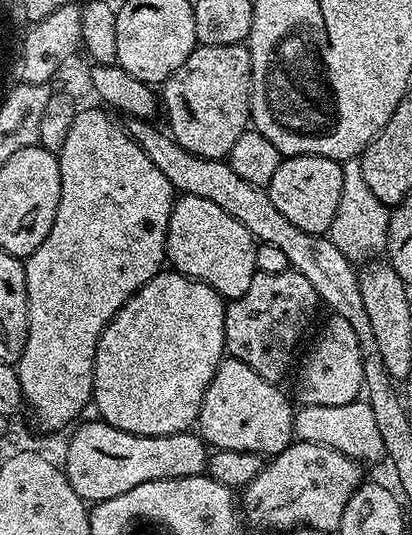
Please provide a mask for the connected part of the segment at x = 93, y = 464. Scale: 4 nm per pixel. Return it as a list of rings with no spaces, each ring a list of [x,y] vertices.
[[[99,419],[79,425],[71,430],[72,438],[68,441],[62,468],[68,476],[70,487],[74,487],[74,491],[85,502],[95,503],[122,495],[130,491],[130,487],[138,487],[138,483],[199,477],[207,470],[210,449],[204,438],[195,432],[185,431],[169,437],[139,437],[115,429]]]

